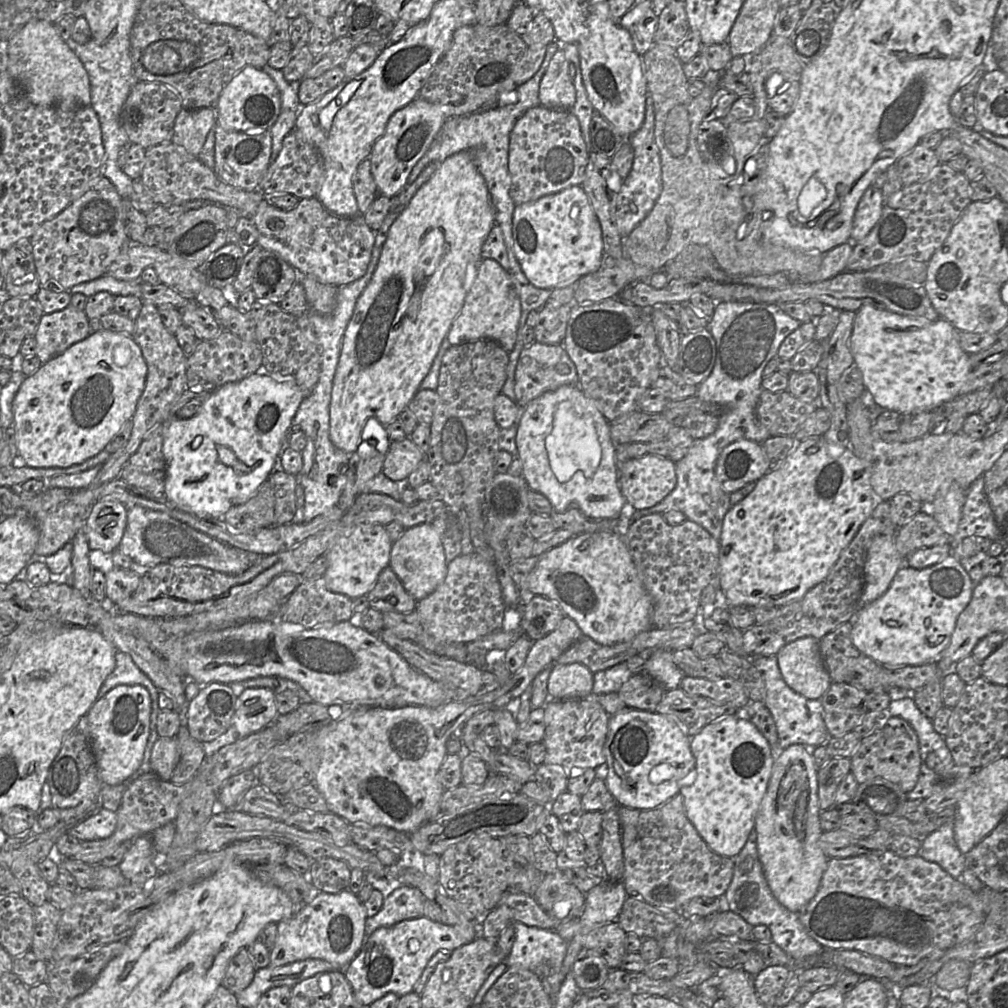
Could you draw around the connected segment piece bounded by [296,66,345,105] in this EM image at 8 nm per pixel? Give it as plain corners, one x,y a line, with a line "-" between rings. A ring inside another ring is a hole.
341,66
328,70
317,78
303,78
296,85
299,102
306,105
317,101
337,87
344,79
345,73

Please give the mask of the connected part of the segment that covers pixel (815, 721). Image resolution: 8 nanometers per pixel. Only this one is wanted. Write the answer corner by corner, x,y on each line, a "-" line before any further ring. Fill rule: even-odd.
755,655
751,658
764,679
766,688
765,705
774,719
779,747
785,749
793,744
801,744
812,749
825,744
829,738
829,734
823,719
821,700
807,699
792,690
781,675
776,656

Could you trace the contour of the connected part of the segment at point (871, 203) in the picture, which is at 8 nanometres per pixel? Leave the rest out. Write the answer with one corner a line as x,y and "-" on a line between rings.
868,186
854,212
850,242
856,243
864,239
880,219
882,211
882,189

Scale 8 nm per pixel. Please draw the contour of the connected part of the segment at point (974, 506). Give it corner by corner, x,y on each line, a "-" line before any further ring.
983,476
976,478
967,490
958,530
950,536
950,545
958,560
962,557
961,541
969,536
983,536
992,541
1001,541
1001,530
989,504

